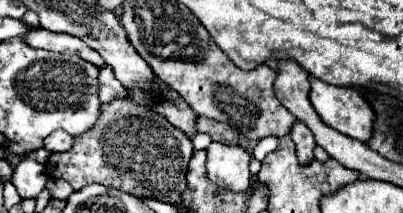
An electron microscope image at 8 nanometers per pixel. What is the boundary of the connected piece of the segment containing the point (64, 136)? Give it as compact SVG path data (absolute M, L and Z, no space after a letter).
M53 131L47 139L45 139L45 149L55 153L55 151L69 151L73 147L73 137L65 131Z

